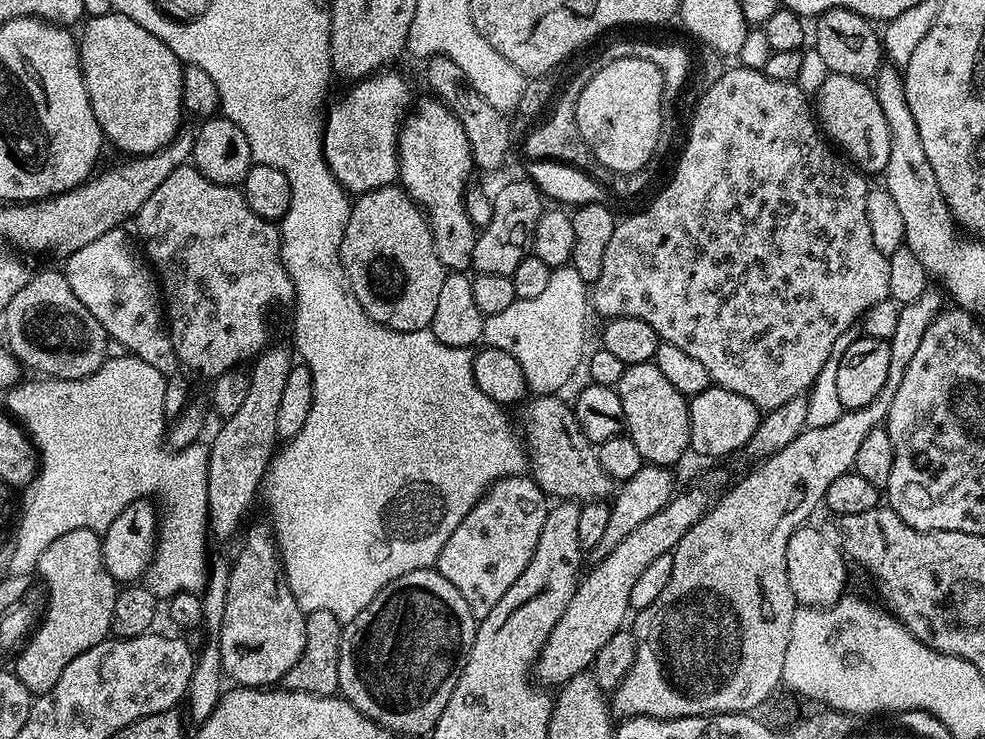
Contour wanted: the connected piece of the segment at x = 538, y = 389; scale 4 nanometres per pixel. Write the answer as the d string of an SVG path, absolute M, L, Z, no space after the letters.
M570 266L554 268L550 274L550 282L544 287L542 294L525 300L516 299L506 310L487 317L486 344L490 347L500 347L507 354L518 360L525 376L527 387L536 394L556 394L560 387L576 372L576 356L583 357L584 323L590 316L590 288Z

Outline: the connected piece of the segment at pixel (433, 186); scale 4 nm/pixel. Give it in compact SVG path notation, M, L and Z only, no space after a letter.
M417 99L400 125L400 138L396 141L400 154L398 184L422 209L432 232L438 262L442 262L446 270L467 273L472 268L478 235L477 225L472 225L472 216L464 209L464 191L474 173L471 144L462 124L447 105L440 99L429 99Z

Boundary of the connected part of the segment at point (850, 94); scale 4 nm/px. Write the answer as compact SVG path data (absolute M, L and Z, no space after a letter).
M833 76L825 78L820 89L814 93L814 115L825 137L859 171L865 174L883 173L886 161L890 159L890 130L882 106L878 106L873 85L855 80L853 76Z

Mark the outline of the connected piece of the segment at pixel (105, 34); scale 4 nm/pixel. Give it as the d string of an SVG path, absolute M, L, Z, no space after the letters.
M107 12L101 16L93 16L87 21L84 33L79 33L80 69L86 82L86 90L90 98L90 106L94 110L94 118L98 118L98 126L104 132L105 141L122 151L129 157L149 156L165 148L182 127L182 61L150 30L138 26L126 14Z

